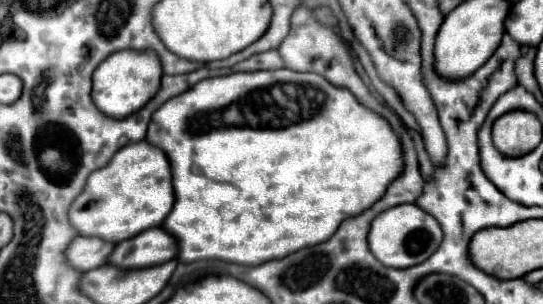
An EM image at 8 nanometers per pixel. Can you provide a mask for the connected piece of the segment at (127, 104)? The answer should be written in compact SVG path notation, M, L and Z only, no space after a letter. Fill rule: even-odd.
M119 50L105 58L93 72L93 88L91 98L93 104L109 118L121 120L129 114L143 108L159 90L161 80L161 64L155 52L135 52L135 50Z

